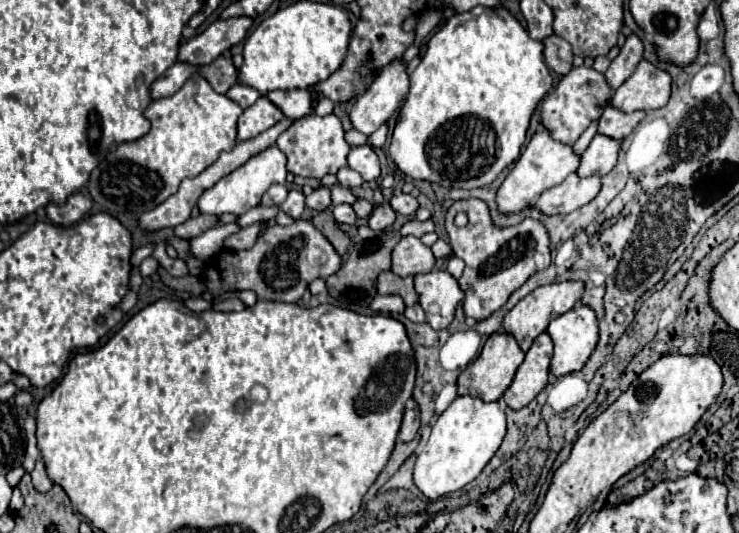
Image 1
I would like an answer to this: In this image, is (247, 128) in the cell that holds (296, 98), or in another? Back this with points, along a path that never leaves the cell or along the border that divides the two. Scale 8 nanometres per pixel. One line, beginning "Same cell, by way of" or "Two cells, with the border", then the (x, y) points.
Two cells, with the border (266, 95), (269, 98), (269, 101), (272, 101), (275, 105), (279, 106), (279, 109), (283, 110), (283, 113), (285, 114), (286, 118)

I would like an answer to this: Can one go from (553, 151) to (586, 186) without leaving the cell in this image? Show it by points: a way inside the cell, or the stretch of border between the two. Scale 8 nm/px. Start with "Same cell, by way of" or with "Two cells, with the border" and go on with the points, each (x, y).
Two cells, with the border (535, 206), (539, 197), (547, 189), (560, 185), (563, 181), (566, 181), (566, 178), (571, 173), (577, 172)

